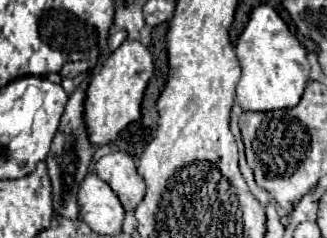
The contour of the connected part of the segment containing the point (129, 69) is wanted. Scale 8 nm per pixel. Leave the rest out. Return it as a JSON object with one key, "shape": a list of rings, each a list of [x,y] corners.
{"shape":[[[123,41],[123,45],[111,53],[99,73],[89,79],[83,103],[83,121],[91,147],[103,147],[117,139],[129,123],[141,115],[141,99],[147,87],[147,81],[153,75],[153,59],[147,47],[139,41]]]}

